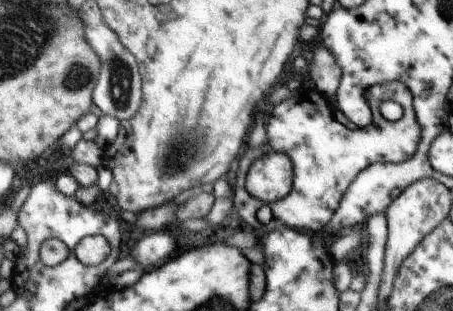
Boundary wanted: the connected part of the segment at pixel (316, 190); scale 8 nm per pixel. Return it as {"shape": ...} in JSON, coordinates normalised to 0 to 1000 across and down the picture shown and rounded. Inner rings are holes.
{"shape":[[[883,260],[823,270],[804,293],[804,318],[812,334],[812,350],[817,350],[819,395],[806,408],[788,408],[784,418],[764,418],[755,399],[737,392],[733,373],[728,373],[731,344],[720,315],[693,286],[664,280],[642,299],[636,315],[614,328],[614,334],[600,347],[596,379],[592,379],[587,412],[583,412],[589,453],[572,473],[565,473],[563,482],[545,476],[543,489],[530,498],[530,514],[525,514],[517,601],[512,605],[514,695],[523,698],[528,711],[539,707],[539,714],[556,733],[554,740],[570,765],[618,730],[636,730],[638,736],[651,740],[689,740],[689,746],[698,746],[698,740],[706,740],[715,720],[722,720],[728,698],[742,682],[742,669],[751,656],[762,611],[777,592],[779,572],[786,569],[799,543],[826,524],[885,524],[909,505],[923,482],[932,418],[916,373],[909,299],[901,293],[901,283]],[[850,322],[865,322],[883,338],[883,347],[890,354],[883,383],[854,389],[839,370],[834,341]],[[594,486],[625,489],[636,498],[647,540],[647,585],[638,621],[627,630],[627,637],[587,653],[598,675],[598,704],[589,720],[578,720],[565,711],[563,688],[565,675],[585,650],[541,614],[541,556],[552,524],[565,505]]]}

